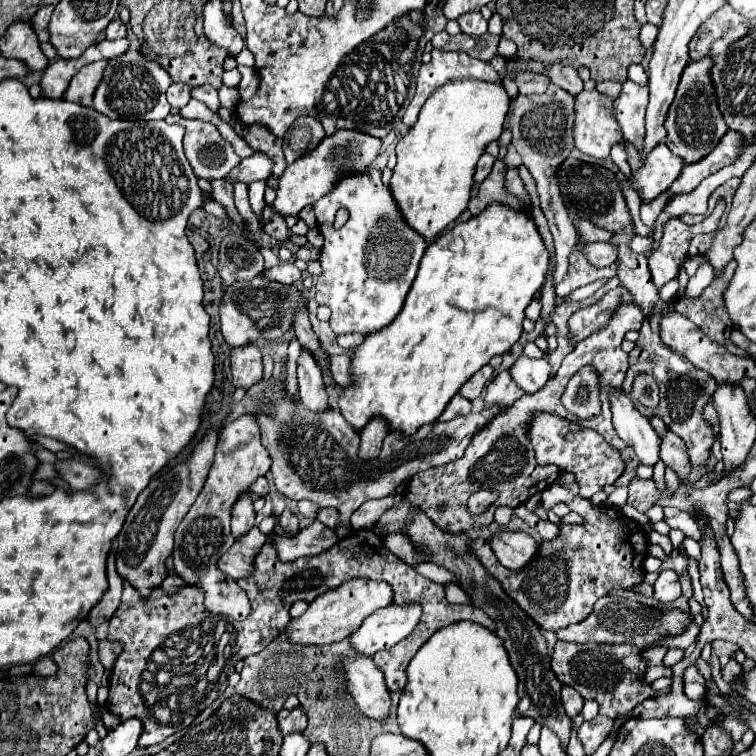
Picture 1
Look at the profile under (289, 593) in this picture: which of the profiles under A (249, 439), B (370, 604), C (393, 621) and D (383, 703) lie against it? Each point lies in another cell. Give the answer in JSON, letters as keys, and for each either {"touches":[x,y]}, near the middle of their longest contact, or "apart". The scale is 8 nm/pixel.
{"A":{"touches":[219,614]},"B":{"touches":[359,577]},"C":{"touches":[412,602]},"D":{"touches":[382,673]}}

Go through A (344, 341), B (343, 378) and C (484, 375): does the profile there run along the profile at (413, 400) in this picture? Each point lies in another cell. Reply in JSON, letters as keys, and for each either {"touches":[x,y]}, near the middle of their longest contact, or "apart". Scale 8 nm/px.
{"A":{"touches":[357,345]},"B":{"touches":[351,373]},"C":{"touches":[472,375]}}

